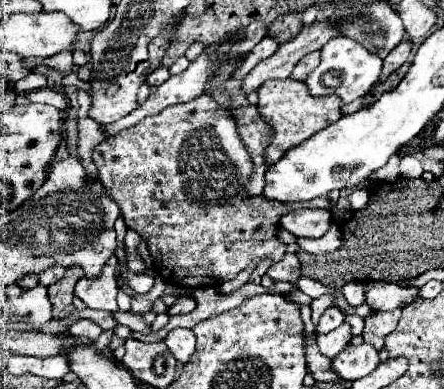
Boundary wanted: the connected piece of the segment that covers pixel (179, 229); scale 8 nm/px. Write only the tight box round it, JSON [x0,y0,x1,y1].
[92,95,338,289]

